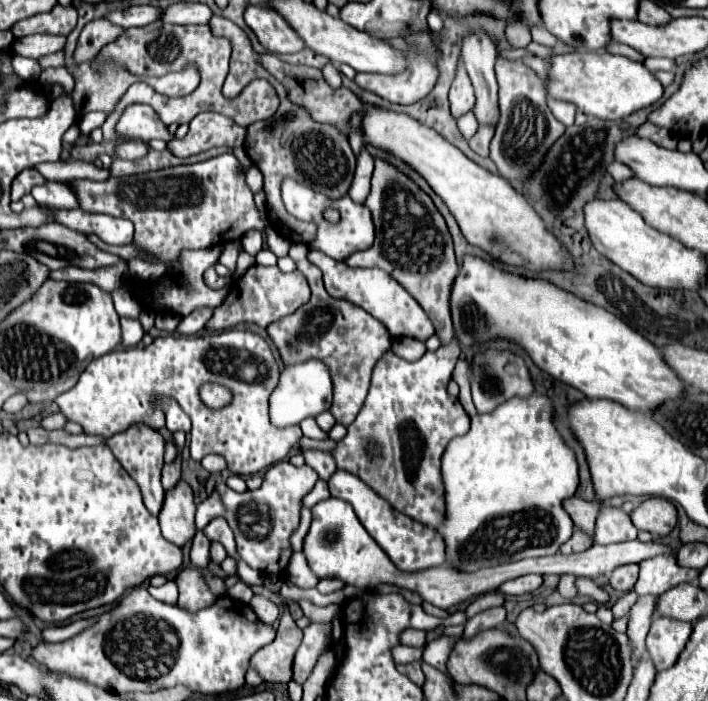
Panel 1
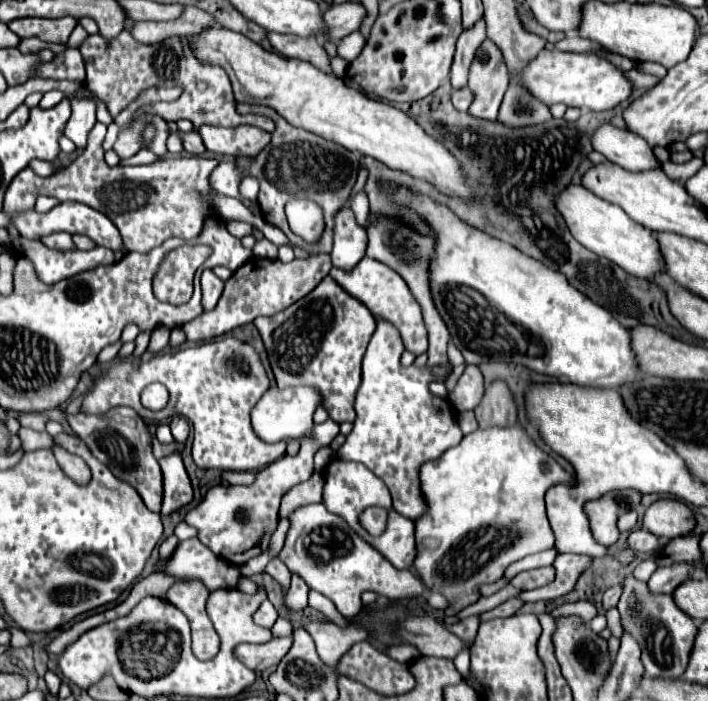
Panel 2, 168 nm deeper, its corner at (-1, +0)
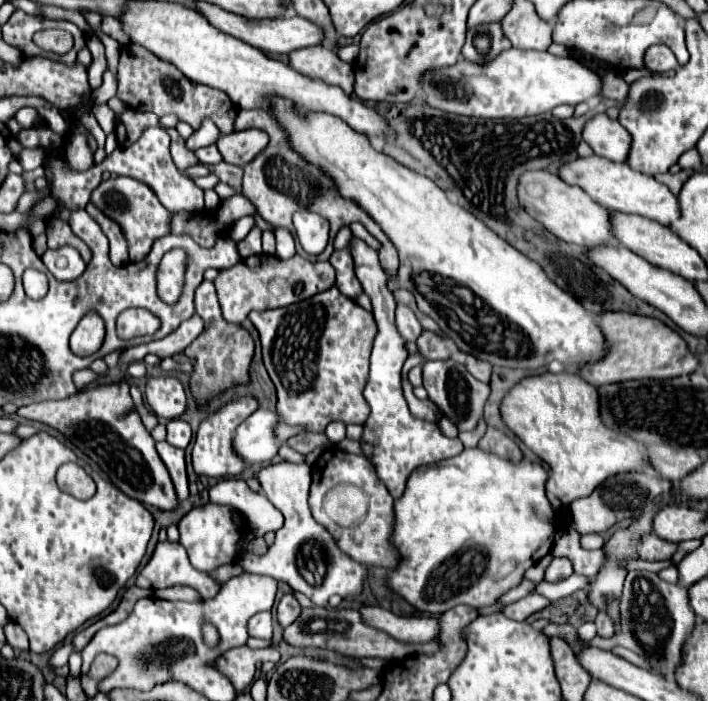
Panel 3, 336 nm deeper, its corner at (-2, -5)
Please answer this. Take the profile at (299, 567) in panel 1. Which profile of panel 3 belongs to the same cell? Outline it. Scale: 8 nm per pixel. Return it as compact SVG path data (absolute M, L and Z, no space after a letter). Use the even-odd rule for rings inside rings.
M285 595L281 601L279 601L279 607L277 607L277 621L281 627L287 627L295 621L295 617L299 615L301 611L301 605L297 603L297 599L293 595Z

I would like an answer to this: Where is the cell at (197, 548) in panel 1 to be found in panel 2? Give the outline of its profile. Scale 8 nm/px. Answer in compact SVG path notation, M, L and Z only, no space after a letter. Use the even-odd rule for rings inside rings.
M198 538L184 540L178 544L174 556L168 562L156 564L158 572L166 572L180 578L200 578L208 590L234 588L240 578L240 568L218 558Z

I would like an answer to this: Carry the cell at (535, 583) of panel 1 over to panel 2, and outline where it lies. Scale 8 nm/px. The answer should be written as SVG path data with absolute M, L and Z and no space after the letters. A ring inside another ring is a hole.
M546 566L546 568L536 568L536 570L520 572L518 576L514 576L510 580L510 584L514 588L520 588L520 590L534 590L534 588L550 584L552 580L554 580L554 568Z

